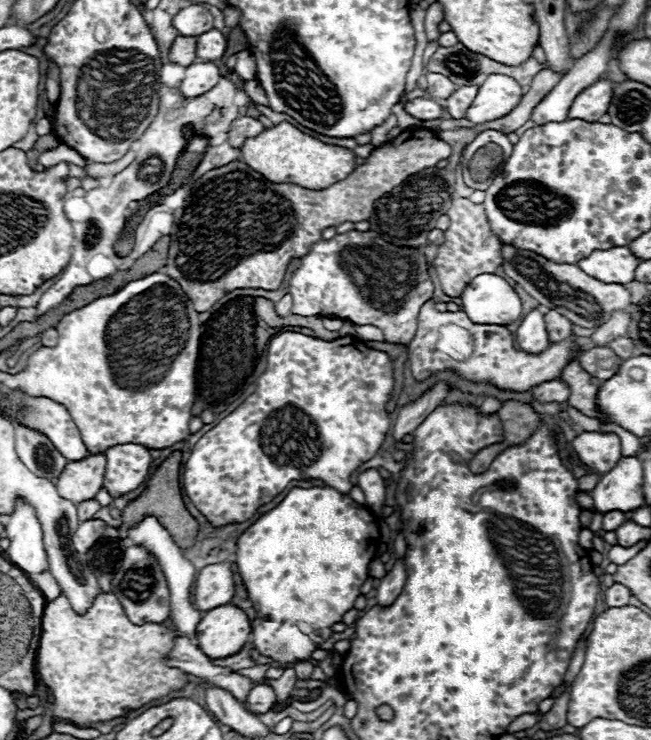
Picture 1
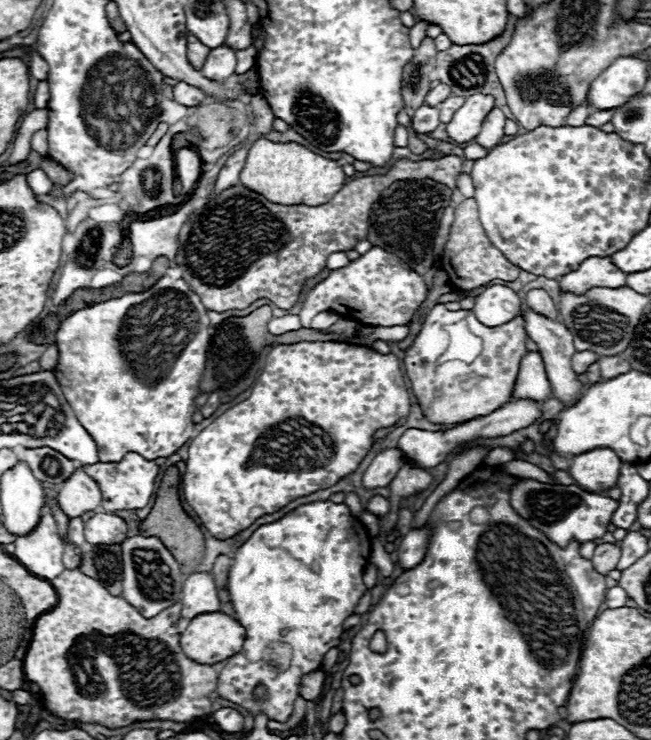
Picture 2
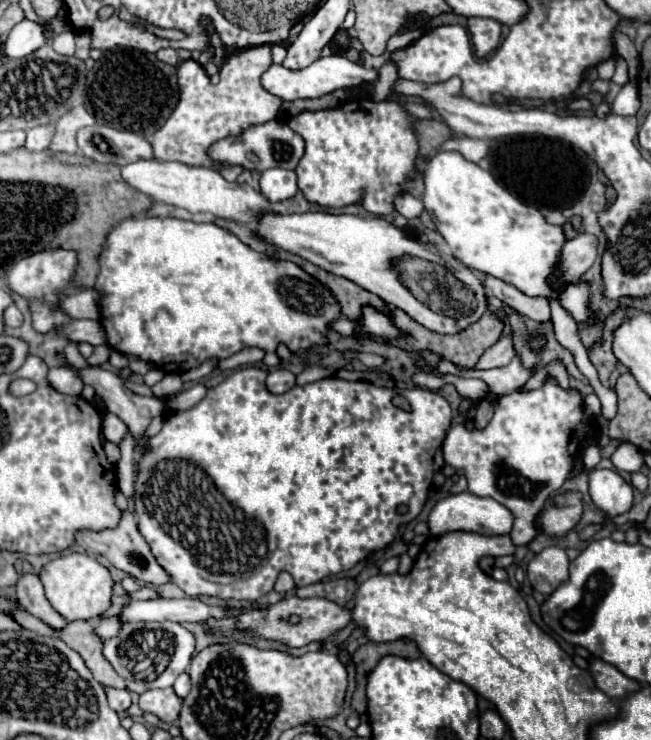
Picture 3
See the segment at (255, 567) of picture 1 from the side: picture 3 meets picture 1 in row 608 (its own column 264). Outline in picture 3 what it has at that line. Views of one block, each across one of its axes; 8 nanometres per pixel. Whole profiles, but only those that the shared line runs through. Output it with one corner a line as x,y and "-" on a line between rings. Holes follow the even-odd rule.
158,216
126,218
110,230
98,264
100,274
94,290
100,294
100,324
106,330
108,346
170,374
182,374
210,358
230,358
250,346
274,352
276,346
284,342
296,352
324,344
328,324
340,318
340,306
336,306
330,290
320,286
310,274
292,262
254,252
216,224

